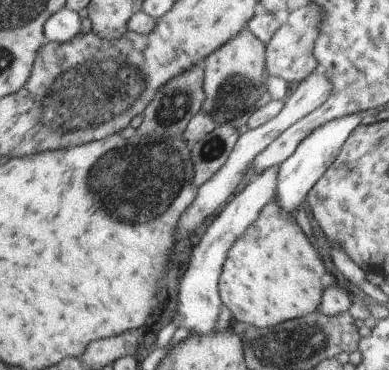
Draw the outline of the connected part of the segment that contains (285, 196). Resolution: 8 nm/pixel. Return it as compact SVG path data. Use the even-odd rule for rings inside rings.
M354 113L346 115L342 119L334 119L330 123L324 123L316 131L312 131L306 140L293 152L293 155L283 163L278 164L278 185L276 185L276 201L278 205L286 211L286 215L294 217L296 221L296 212L298 208L307 199L308 193L316 184L316 181L330 169L336 157L340 155L346 139L350 133L361 125L365 114Z

